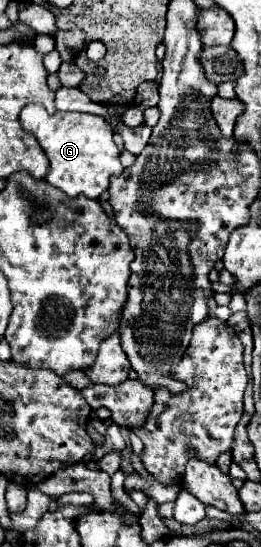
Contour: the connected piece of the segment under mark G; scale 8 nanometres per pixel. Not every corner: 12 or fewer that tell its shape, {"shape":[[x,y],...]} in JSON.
{"shape":[[21,110],[45,180],[97,200],[123,164],[103,116]]}

